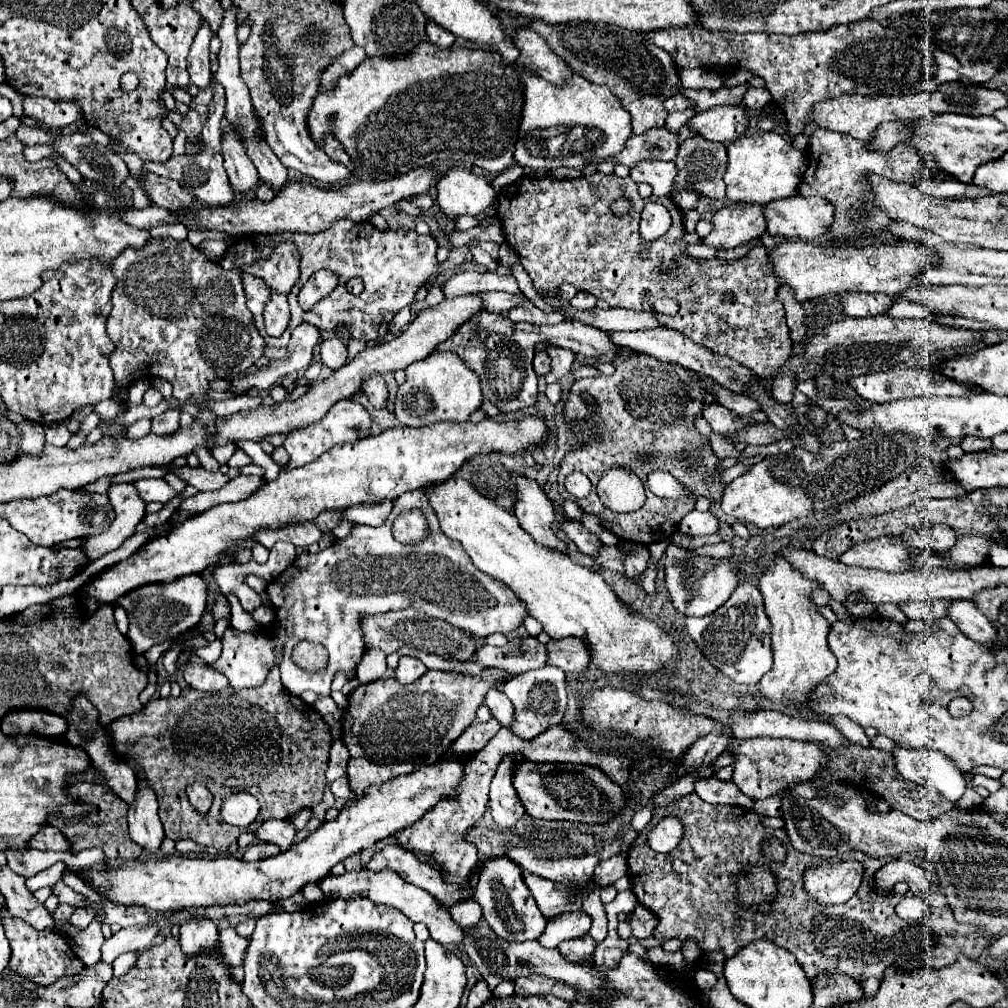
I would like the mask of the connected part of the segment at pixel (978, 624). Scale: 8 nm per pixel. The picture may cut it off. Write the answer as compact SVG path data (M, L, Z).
M951 601L947 617L951 617L951 621L955 621L955 625L959 625L959 629L973 641L989 647L1001 647L995 625L983 617L973 601Z

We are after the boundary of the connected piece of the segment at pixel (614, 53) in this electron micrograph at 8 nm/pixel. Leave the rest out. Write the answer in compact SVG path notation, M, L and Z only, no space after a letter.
M533 21L529 23L529 27L545 37L549 47L561 59L565 59L581 77L597 85L605 85L613 95L619 97L621 105L631 113L635 135L641 135L651 127L665 127L669 113L665 111L663 101L671 95L685 93L685 89L677 85L679 77L671 55L657 45L645 43L645 39L637 33L613 25L583 21L571 21L561 25Z

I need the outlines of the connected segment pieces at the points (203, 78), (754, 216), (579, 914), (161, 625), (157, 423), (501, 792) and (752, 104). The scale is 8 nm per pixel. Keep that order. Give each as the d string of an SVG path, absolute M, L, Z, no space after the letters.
M201 21L201 27L193 39L189 57L187 57L187 69L191 75L191 83L195 83L199 89L205 89L211 79L209 71L209 39L211 39L211 27L207 21Z
M739 203L721 207L713 217L713 231L703 239L703 243L731 249L759 239L767 231L767 219L763 209L763 205Z
M573 911L573 913L563 913L559 919L549 919L547 929L539 935L539 943L543 947L557 947L565 939L581 937L589 931L591 927L591 917L585 911Z
M185 575L173 583L141 585L119 597L115 603L129 615L129 631L125 637L131 641L135 653L145 653L149 647L171 641L199 623L207 607L207 585L199 575Z
M165 411L151 419L151 433L175 433L179 429L179 411Z
M505 757L499 767L497 773L491 781L491 815L493 821L501 827L501 829L513 829L515 823L525 815L525 809L511 785L511 767L513 767L515 757Z
M749 87L747 93L745 93L745 97L743 97L743 107L745 107L745 109L761 111L769 101L771 101L771 93L769 93L767 89Z

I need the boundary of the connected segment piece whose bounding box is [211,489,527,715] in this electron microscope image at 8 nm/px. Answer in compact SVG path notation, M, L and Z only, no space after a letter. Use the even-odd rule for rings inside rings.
M421 489L397 497L391 515L381 527L353 525L351 533L345 539L335 541L331 547L319 553L301 553L267 585L267 593L275 607L273 627L257 635L227 629L223 635L223 653L211 667L221 671L233 689L243 689L261 685L271 665L279 665L281 681L289 693L301 695L307 689L317 693L313 707L321 715L335 715L339 709L331 699L333 675L345 673L353 677L359 659L363 657L363 635L359 629L359 615L363 613L369 615L413 607L427 613L427 617L443 619L477 637L511 633L527 617L527 607L507 585L475 569L461 543L451 541L441 533L439 521ZM413 509L419 509L425 515L429 533L415 545L399 543L391 533L391 525L395 517ZM301 639L317 641L329 651L327 671L307 673L295 667L291 651ZM277 645L283 645L281 661L273 655Z

